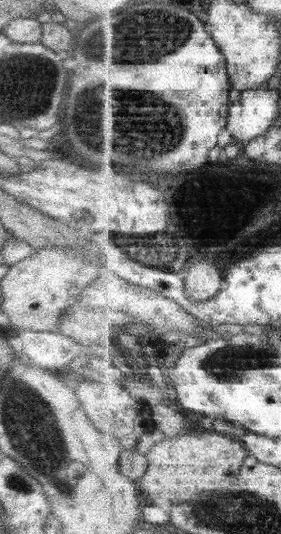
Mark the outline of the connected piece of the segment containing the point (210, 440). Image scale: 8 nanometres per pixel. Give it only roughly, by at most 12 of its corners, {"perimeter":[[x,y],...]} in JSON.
{"perimeter":[[222,433],[120,457],[146,495],[178,505],[234,485],[249,455]]}

